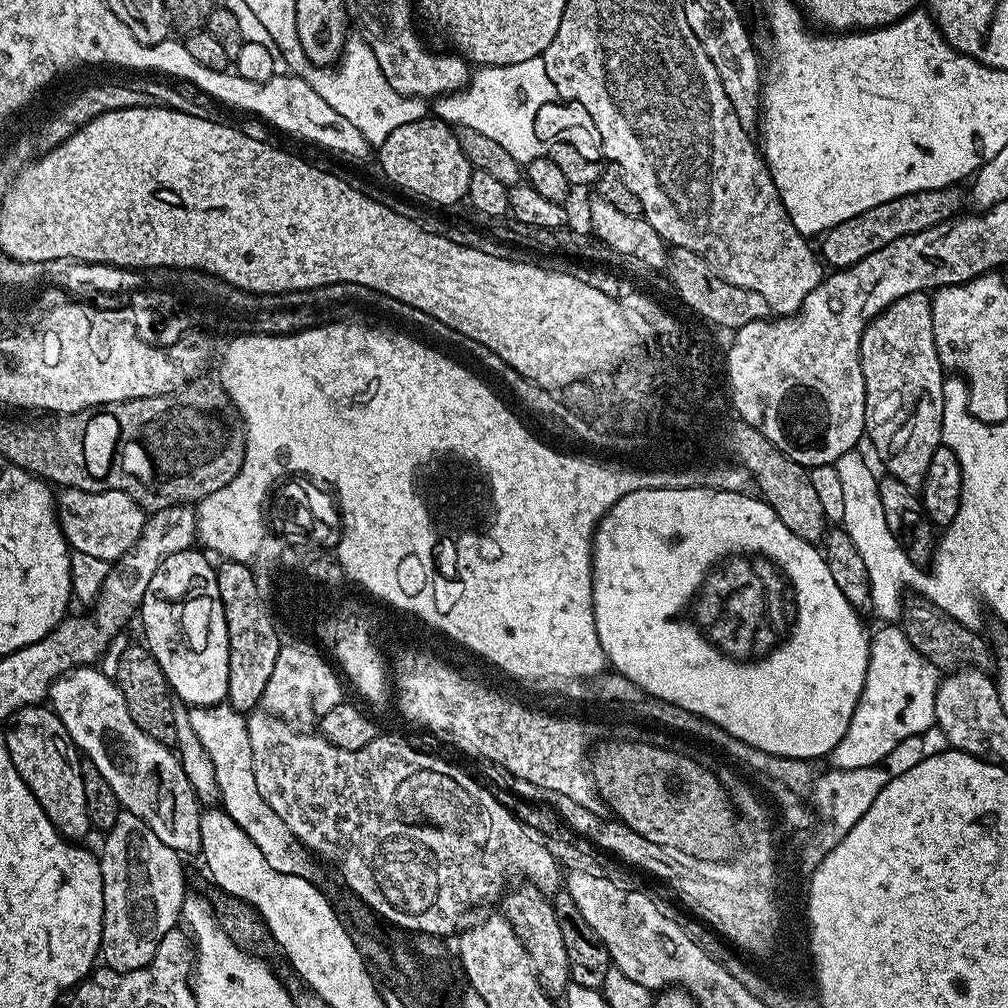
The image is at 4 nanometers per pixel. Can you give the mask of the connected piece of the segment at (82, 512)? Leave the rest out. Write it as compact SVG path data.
M65 488L59 493L55 505L69 549L109 562L121 560L132 549L142 534L146 519L144 509L138 506L138 502L134 502L134 498L130 498L130 494L122 494L122 490L87 492Z

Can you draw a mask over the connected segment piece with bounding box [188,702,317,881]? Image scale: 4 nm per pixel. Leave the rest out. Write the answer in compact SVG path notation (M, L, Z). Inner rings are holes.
M227 702L209 708L189 707L188 721L190 730L198 734L198 742L202 742L210 758L210 766L214 766L218 800L219 803L224 803L222 811L230 814L230 818L234 818L234 822L238 822L238 826L246 830L246 838L254 842L272 872L294 874L297 880L315 881L317 861L310 855L309 849L305 848L298 838L294 838L294 834L290 834L286 822L282 822L282 818L278 818L278 814L274 814L274 810L266 806L262 794L258 794L245 713L237 712Z

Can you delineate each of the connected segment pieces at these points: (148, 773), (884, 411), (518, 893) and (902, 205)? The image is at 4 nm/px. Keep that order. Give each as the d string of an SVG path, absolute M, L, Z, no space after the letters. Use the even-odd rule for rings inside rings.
M89 666L76 668L72 672L59 676L48 687L47 703L56 717L66 726L66 734L70 734L72 743L76 745L81 757L93 764L102 778L110 782L110 790L114 790L114 798L118 798L121 809L146 822L166 846L181 854L199 853L202 838L202 822L200 813L202 801L190 786L190 778L186 778L186 770L182 770L179 755L169 745L158 742L140 729L138 722L130 718L130 710L126 706L126 698L122 698L122 690L113 677L101 672L99 667Z
M929 293L906 294L873 318L862 334L860 361L866 382L864 431L867 443L872 443L887 475L919 489L930 458L934 458L934 450L942 446L946 379L946 369L940 363L934 342Z
M520 882L517 888L509 887L499 901L499 911L504 920L510 922L522 950L530 954L530 966L538 978L538 986L546 995L553 998L563 997L570 983L570 962L566 962L566 946L562 943L562 934L558 927L558 918L554 918L552 900L540 889L527 882ZM504 900L504 901L503 901Z
M953 186L911 192L902 198L882 202L854 218L846 218L838 226L823 233L819 241L820 248L818 244L819 255L825 265L832 264L828 266L836 270L854 266L859 260L866 258L866 254L874 254L874 250L882 250L882 246L894 242L894 238L906 238L906 234L918 234L953 219L961 211L959 208L963 202L966 202L966 192L962 189L963 187Z

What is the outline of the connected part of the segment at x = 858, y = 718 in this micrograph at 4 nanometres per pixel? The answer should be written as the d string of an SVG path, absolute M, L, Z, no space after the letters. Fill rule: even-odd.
M888 624L873 631L867 649L866 682L846 734L842 734L842 742L838 742L830 754L832 768L862 770L862 766L882 764L898 742L911 736L922 736L936 723L934 698L938 694L941 673L914 650L903 627Z

